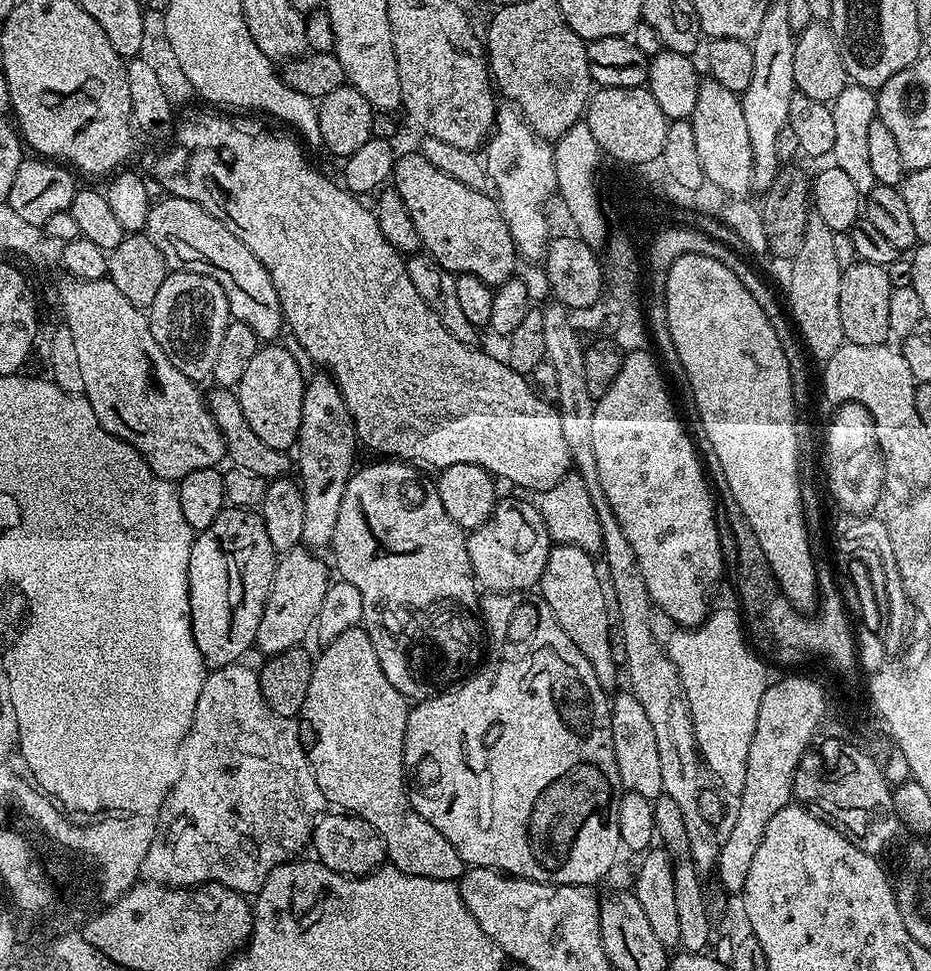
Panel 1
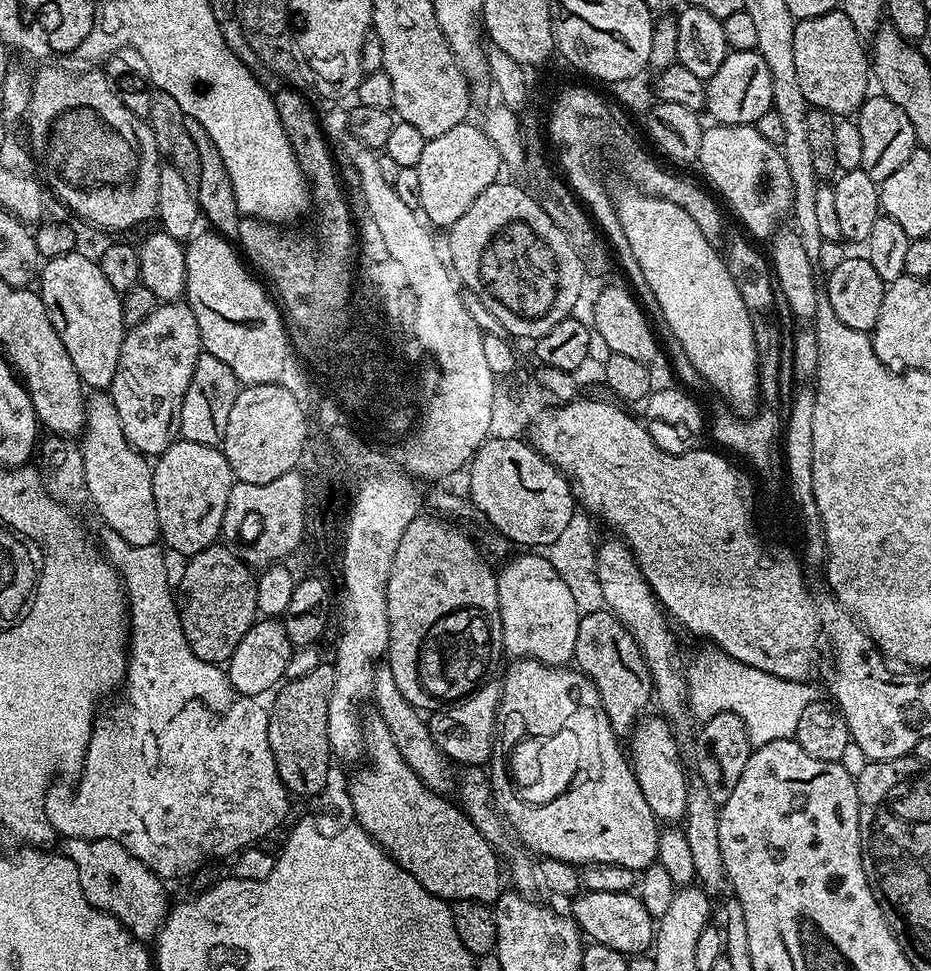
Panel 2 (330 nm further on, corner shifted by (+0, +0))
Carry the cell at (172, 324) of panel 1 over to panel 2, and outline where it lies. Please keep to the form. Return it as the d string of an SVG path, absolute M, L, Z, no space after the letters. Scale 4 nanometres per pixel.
M187 302L157 303L144 321L125 331L110 395L126 442L142 455L161 456L180 436L182 398L201 351L198 318Z

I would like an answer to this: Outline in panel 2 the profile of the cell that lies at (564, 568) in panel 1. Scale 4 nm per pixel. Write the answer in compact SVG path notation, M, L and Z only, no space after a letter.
M655 715L641 716L630 733L632 773L638 778L638 786L642 786L642 795L646 798L657 821L680 822L684 820L686 814L686 794L690 780L684 777L684 760L680 757L680 744L676 741L677 733L663 715Z

